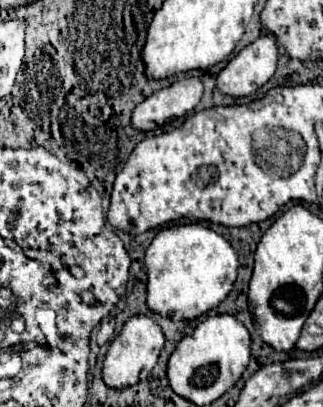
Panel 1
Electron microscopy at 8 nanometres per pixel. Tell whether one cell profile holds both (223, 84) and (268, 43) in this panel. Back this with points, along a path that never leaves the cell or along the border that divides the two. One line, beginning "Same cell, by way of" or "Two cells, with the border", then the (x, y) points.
Same cell, by way of (254, 66)

